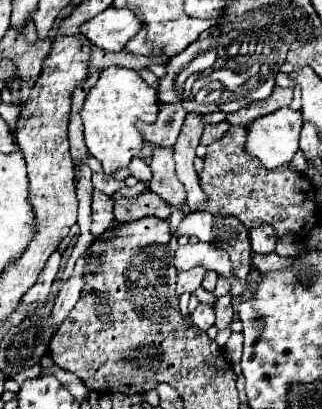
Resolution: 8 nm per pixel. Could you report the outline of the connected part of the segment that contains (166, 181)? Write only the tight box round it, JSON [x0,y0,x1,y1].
[149,148,185,210]

